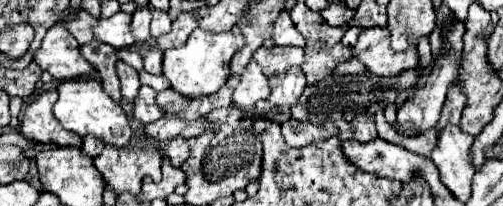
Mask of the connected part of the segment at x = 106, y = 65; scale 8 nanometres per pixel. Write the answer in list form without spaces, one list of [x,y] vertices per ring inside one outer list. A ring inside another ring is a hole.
[[[93,41],[93,43],[87,43],[87,45],[81,45],[81,53],[91,65],[97,67],[105,93],[109,93],[109,97],[113,97],[121,105],[119,79],[117,79],[117,73],[115,73],[115,61],[117,61],[115,49],[107,43]]]

